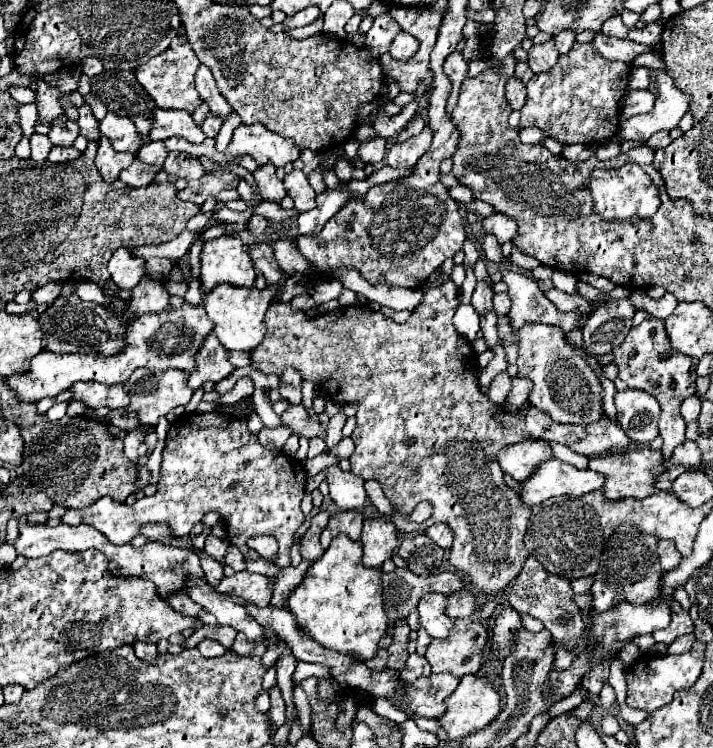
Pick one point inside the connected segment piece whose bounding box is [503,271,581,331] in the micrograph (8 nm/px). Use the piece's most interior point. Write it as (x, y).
(529, 305)

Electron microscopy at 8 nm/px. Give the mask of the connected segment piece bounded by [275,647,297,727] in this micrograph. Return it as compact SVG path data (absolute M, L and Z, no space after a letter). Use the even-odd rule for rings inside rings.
M287 647L287 655L283 655L283 659L277 661L275 669L277 669L277 687L287 703L287 725L291 727L293 725L293 711L295 711L295 705L293 705L293 671L297 667L297 659L291 655L291 649Z

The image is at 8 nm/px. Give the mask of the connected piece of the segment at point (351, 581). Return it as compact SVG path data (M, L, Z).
M337 535L323 557L311 563L303 581L291 591L287 605L297 623L311 633L311 637L333 651L353 653L363 659L373 659L379 641L387 635L387 613L383 609L381 569L363 567L363 545Z

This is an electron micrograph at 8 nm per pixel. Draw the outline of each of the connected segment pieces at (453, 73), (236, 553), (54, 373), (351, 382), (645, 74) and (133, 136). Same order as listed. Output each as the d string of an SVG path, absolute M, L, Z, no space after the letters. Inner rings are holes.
M455 51L453 55L447 57L447 61L445 61L445 75L451 79L455 93L459 91L461 81L467 77L467 69L469 69L469 63L463 59L461 53Z
M229 545L227 555L225 556L225 563L230 565L236 572L244 571L244 556L234 545Z
M183 303L179 309L161 311L161 313L147 313L137 317L127 327L127 347L119 355L57 355L51 351L39 353L31 361L31 371L23 375L7 377L11 389L17 391L19 399L23 401L39 401L43 397L55 397L71 387L71 383L79 381L99 381L105 385L125 383L131 373L139 367L147 367L151 371L165 371L165 369L181 369L181 371L195 371L195 351L199 351L199 343L211 333L211 319L201 305L189 307Z
M451 277L429 285L421 303L411 311L411 317L405 323L395 323L393 319L381 315L381 311L373 311L369 305L339 307L331 313L307 317L301 309L293 309L291 303L273 299L265 313L267 335L263 343L251 351L251 359L253 367L275 375L281 375L285 365L291 365L303 375L303 379L317 383L331 401L341 405L359 403L359 411L355 415L357 427L351 433L351 439L355 441L355 451L349 457L351 471L365 481L379 481L385 497L395 507L393 523L404 533L425 532L420 531L419 523L408 520L408 515L417 503L429 501L433 505L433 515L423 525L443 521L455 533L455 541L449 551L449 563L459 573L463 573L475 591L495 595L519 575L525 559L529 557L529 551L523 545L523 535L527 531L531 513L531 509L521 503L517 491L503 483L503 471L497 463L499 449L535 435L567 445L571 451L581 455L595 457L613 451L625 451L629 449L631 439L609 417L603 417L601 421L587 427L561 425L533 405L529 405L525 415L521 415L507 413L505 407L493 403L479 389L479 363L471 341L463 339L463 335L459 335L453 325L457 307L459 287L451 281Z
M635 67L635 69L631 69L629 87L627 89L647 89L649 83L651 83L649 73L651 73L651 69L647 69L647 67Z
M113 111L105 115L105 119L99 125L99 131L103 137L107 137L113 143L115 151L129 151L135 155L135 151L143 147L143 139L137 133L135 123L131 123L131 119L127 117L115 115Z

